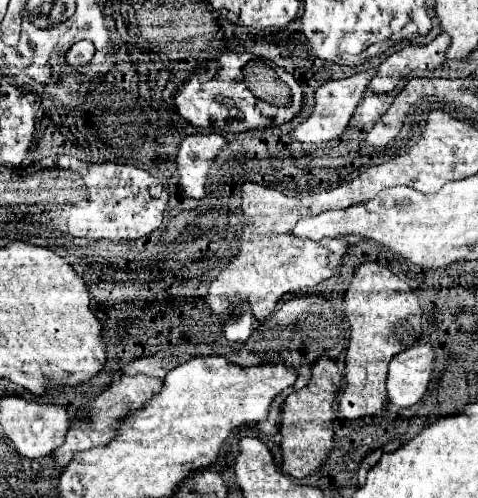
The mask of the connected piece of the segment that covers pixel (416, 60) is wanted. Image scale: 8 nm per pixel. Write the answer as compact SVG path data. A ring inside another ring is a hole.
M440 33L432 43L428 45L410 45L402 51L390 55L380 67L376 77L370 81L370 89L376 93L392 93L398 83L412 75L414 71L432 71L440 69L446 63L446 49L450 45L450 35Z

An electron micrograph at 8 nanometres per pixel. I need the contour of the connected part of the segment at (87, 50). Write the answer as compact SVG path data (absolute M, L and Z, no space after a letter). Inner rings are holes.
M84 39L84 41L78 41L78 43L74 43L72 45L72 49L66 53L66 63L70 65L70 67L74 67L74 69L78 69L78 67L84 67L92 57L94 57L94 43L92 41L88 41L88 39Z

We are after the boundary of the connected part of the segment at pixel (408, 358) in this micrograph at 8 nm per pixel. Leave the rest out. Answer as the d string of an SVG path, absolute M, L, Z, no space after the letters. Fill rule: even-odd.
M410 347L390 361L388 371L388 401L400 409L416 405L432 379L434 371L434 349Z

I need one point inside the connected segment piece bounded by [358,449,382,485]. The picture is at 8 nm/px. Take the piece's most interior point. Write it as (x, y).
(370, 460)

